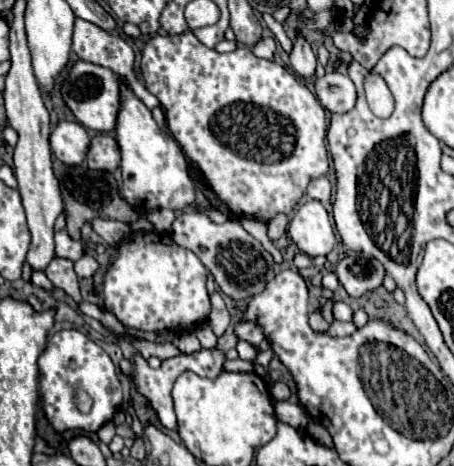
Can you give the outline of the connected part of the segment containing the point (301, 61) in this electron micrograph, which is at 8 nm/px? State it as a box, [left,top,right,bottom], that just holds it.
[290,32,318,78]

